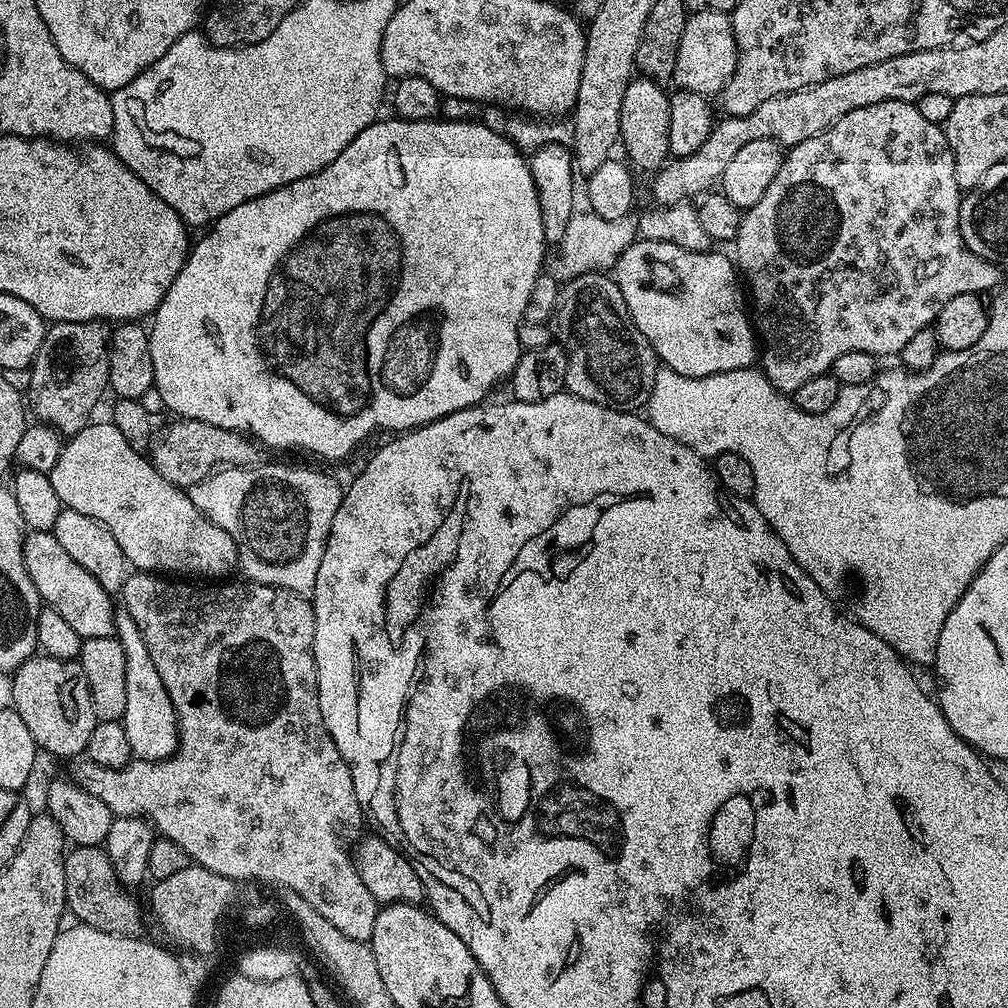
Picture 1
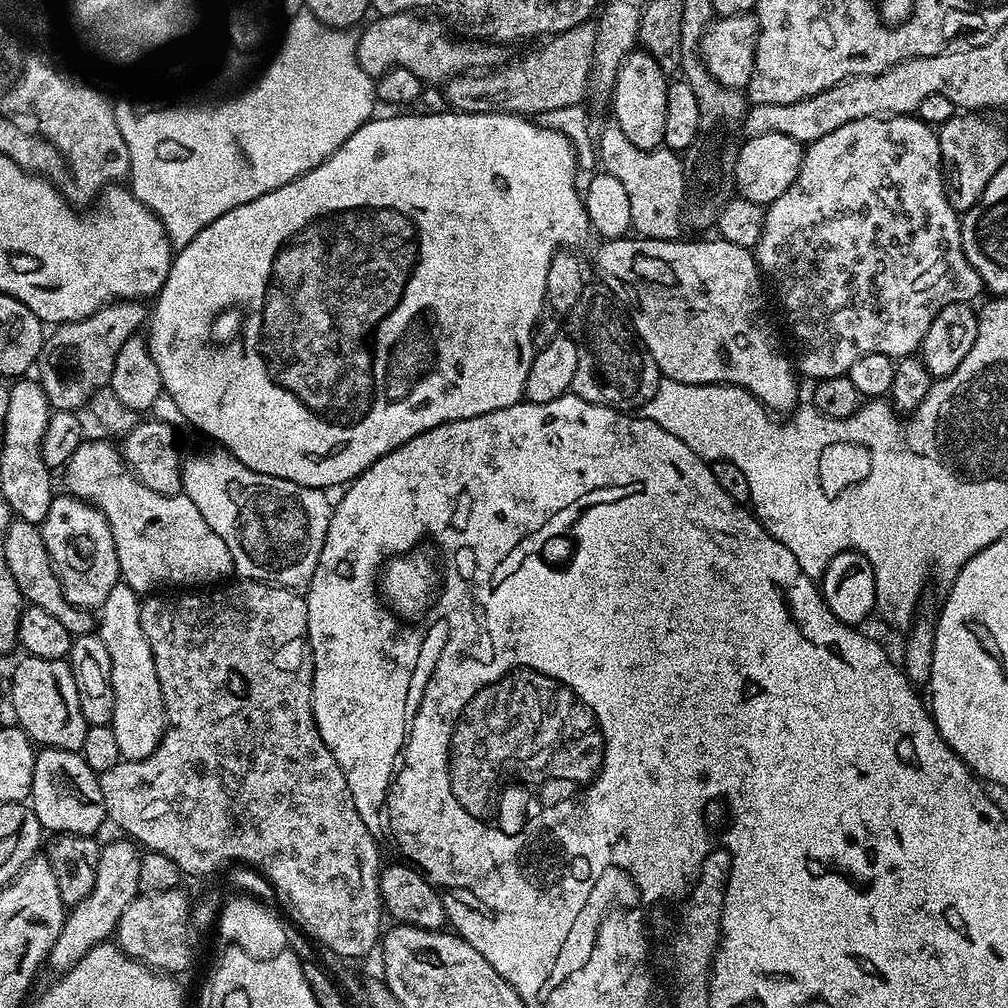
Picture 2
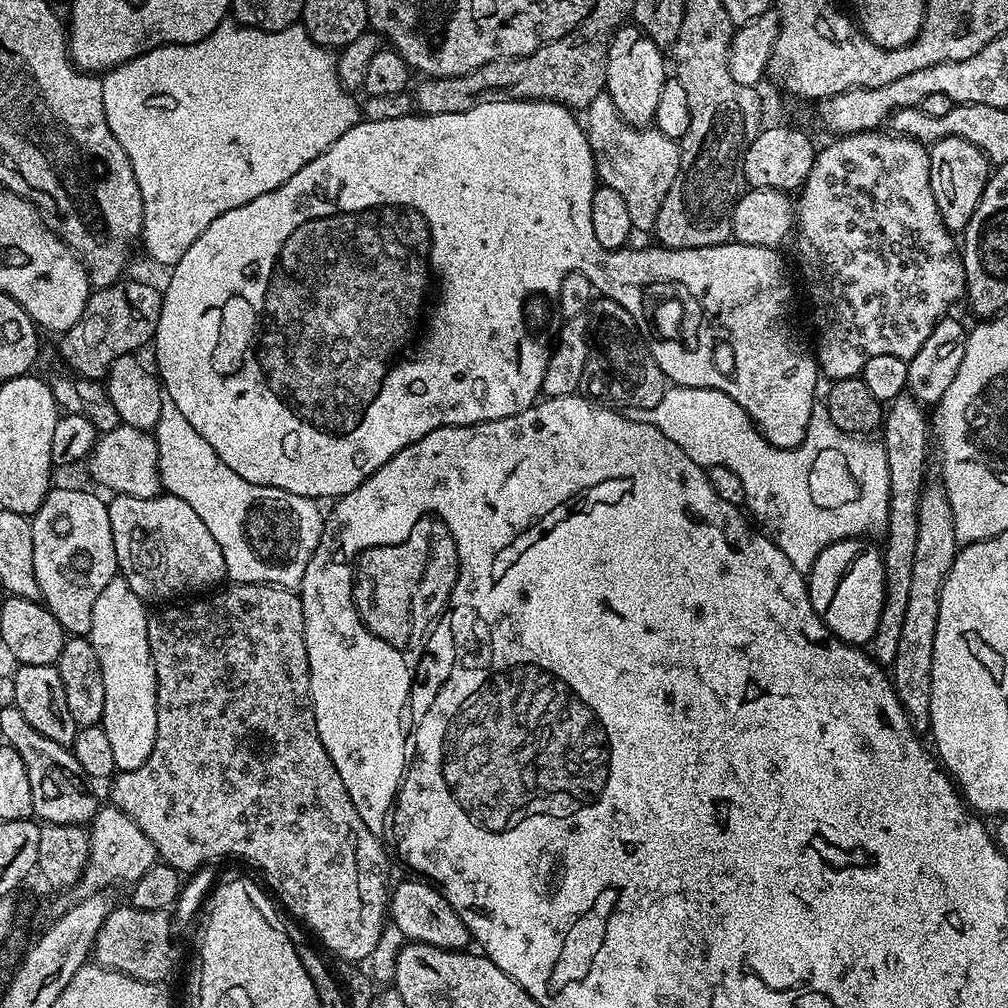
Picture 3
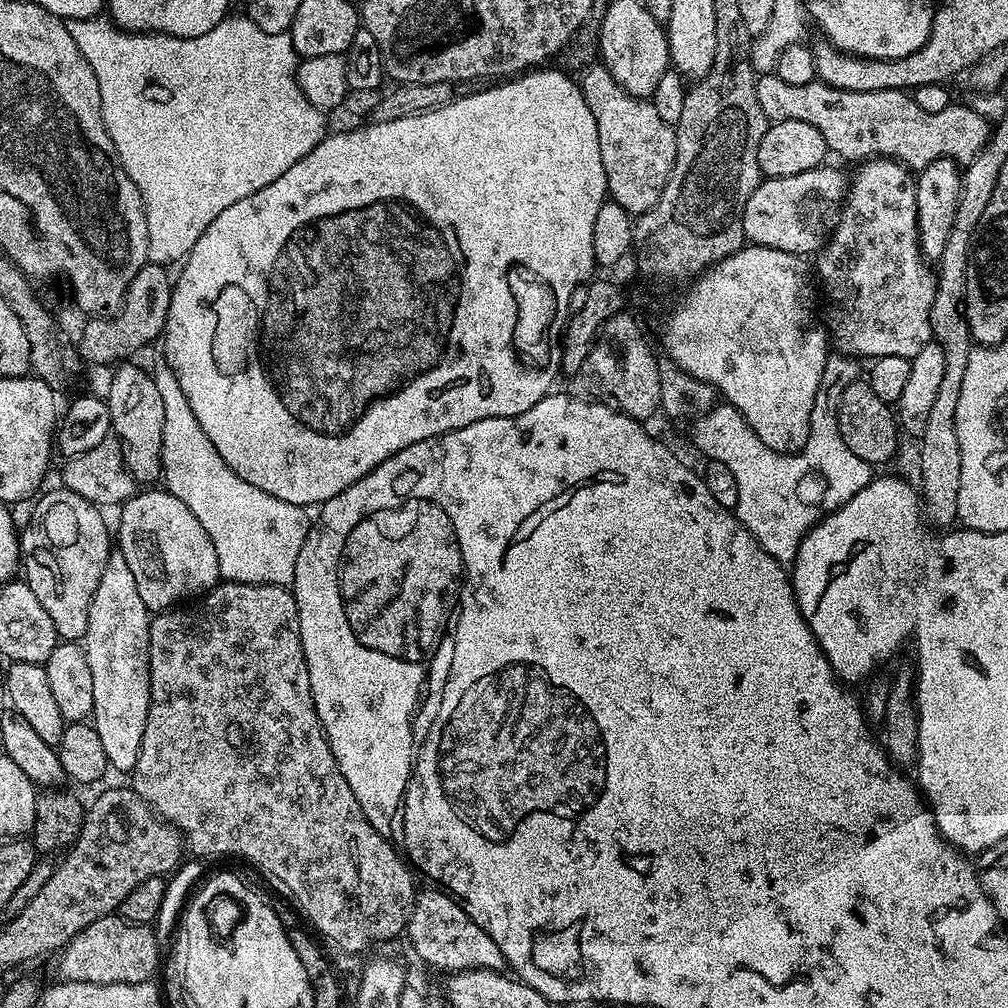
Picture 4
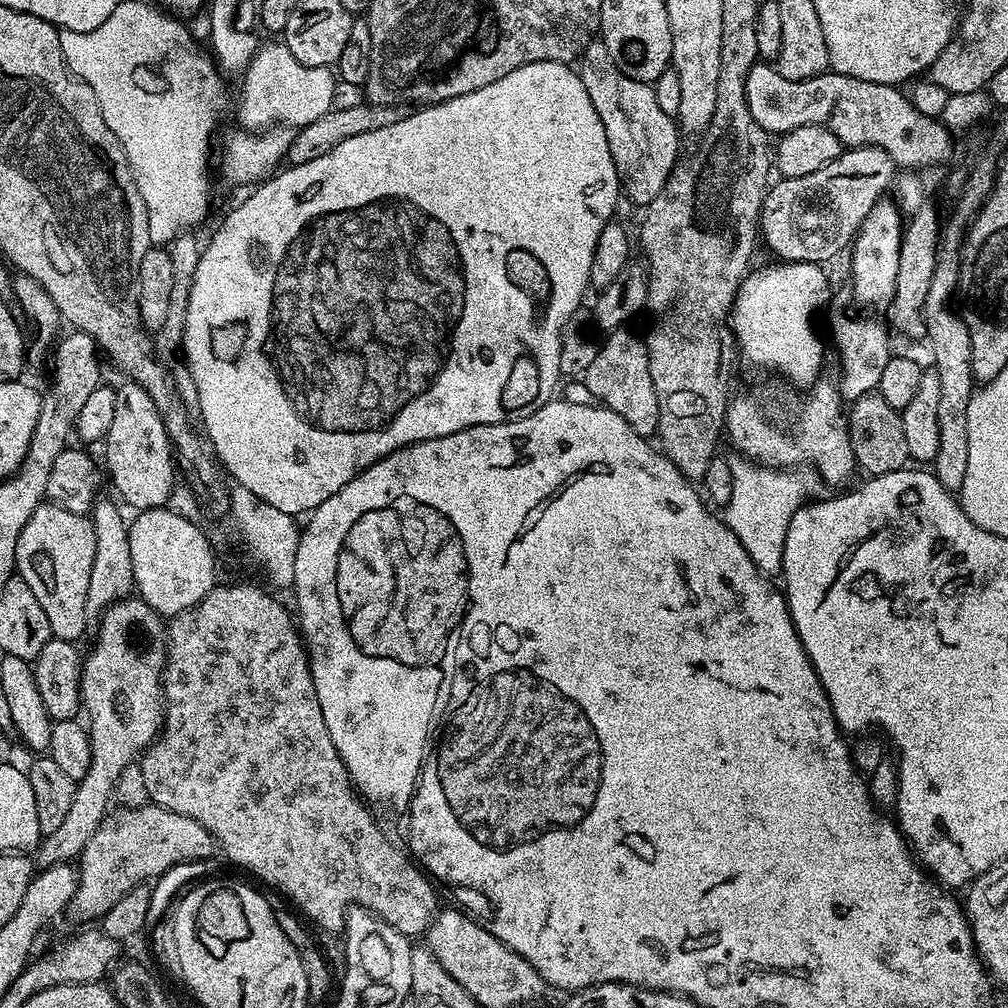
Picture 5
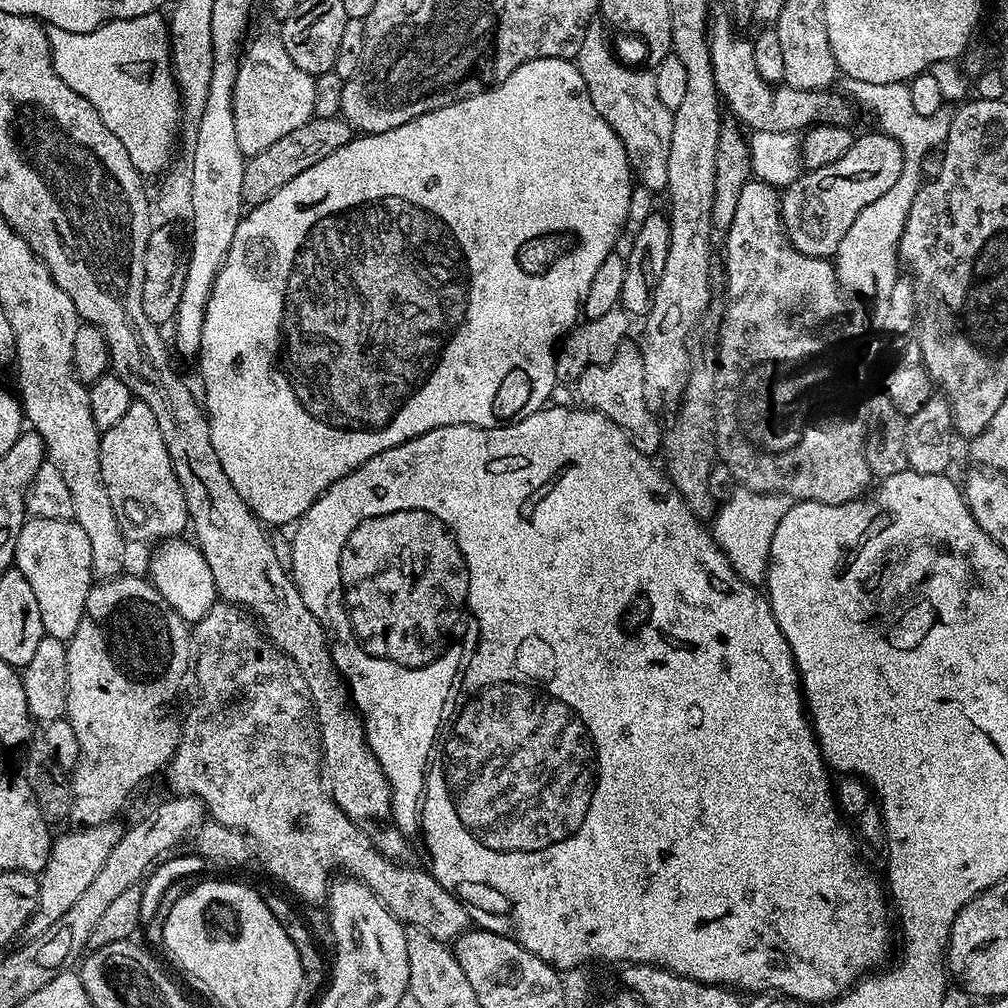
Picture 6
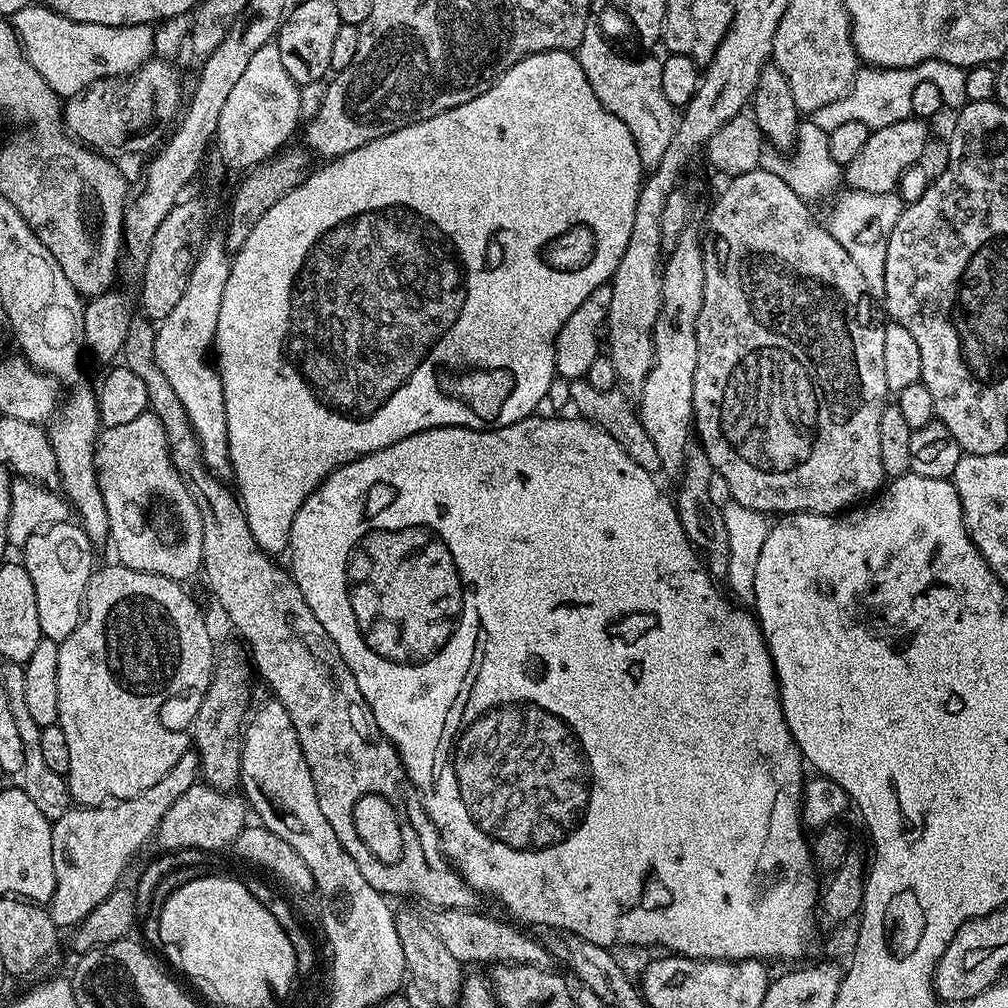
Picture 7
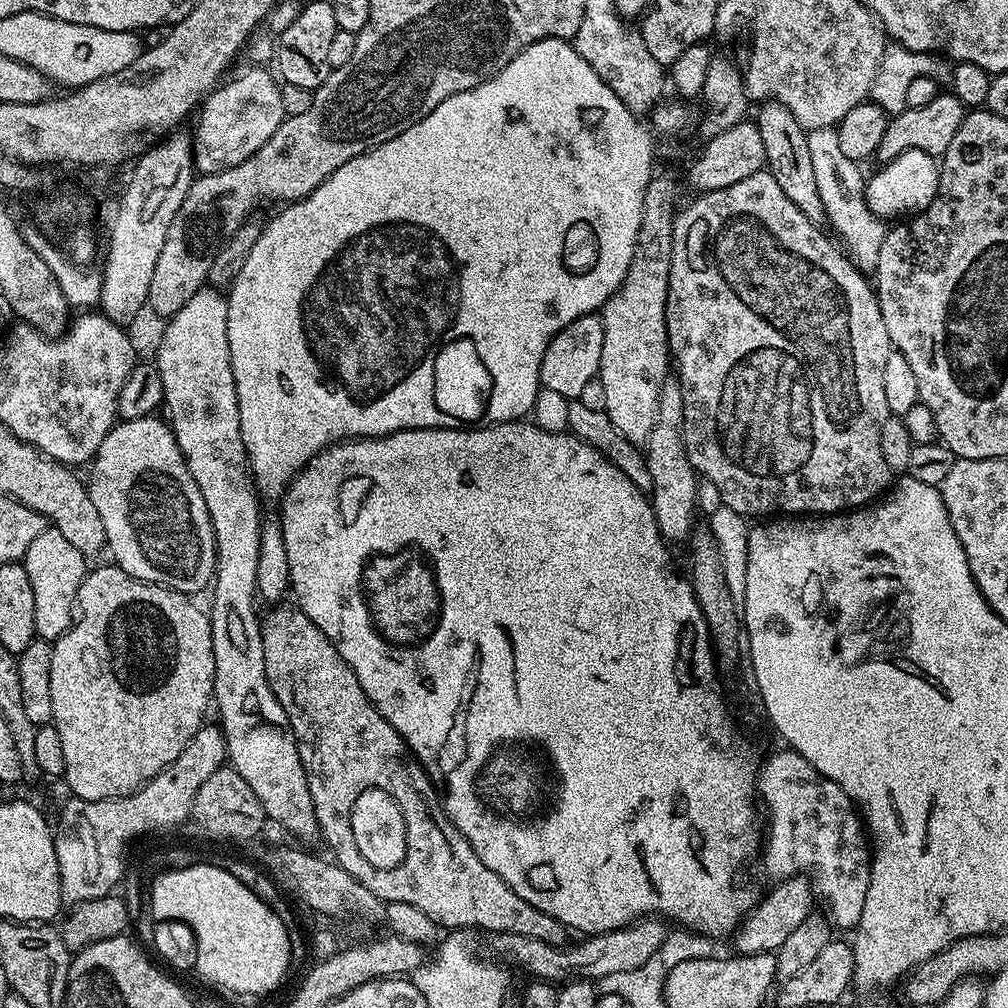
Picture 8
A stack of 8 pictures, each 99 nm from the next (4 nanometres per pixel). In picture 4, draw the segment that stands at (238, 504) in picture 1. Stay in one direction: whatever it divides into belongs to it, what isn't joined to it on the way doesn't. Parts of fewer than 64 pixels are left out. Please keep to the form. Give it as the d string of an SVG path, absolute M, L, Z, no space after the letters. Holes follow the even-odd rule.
M156 364L154 386L160 384L158 394L162 394L162 454L160 455L160 471L163 487L174 494L202 522L202 530L210 534L210 542L214 542L214 554L218 554L218 566L221 577L234 584L279 584L291 585L294 578L294 566L298 562L298 554L310 534L310 516L303 507L290 502L282 502L282 498L274 498L274 494L266 494L266 490L258 490L258 486L250 486L214 450L214 442L206 438L206 430L198 426L198 418L194 418L194 410L190 410L190 402L186 402L186 394L182 394L182 386L178 386L178 378L168 364Z

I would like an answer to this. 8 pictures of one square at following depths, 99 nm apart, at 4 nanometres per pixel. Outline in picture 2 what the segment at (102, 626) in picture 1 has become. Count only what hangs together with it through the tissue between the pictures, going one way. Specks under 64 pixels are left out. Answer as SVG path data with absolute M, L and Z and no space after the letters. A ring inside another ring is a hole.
M19 518L13 519L12 524L8 527L4 549L6 550L6 562L10 566L10 574L16 579L18 590L31 607L46 610L46 614L54 614L54 618L58 618L58 622L62 622L62 626L66 626L66 630L72 633L73 637L87 636L93 631L93 613L83 608L75 608L69 602L37 525Z

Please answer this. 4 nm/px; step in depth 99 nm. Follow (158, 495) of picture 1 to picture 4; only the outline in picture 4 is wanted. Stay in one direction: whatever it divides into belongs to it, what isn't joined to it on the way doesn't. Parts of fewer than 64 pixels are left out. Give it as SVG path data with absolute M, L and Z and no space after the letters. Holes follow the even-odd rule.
M165 491L162 496L164 500L143 500L142 496L137 494L132 499L124 501L119 509L119 512L121 511L120 544L118 540L118 551L122 554L122 558L126 558L126 566L130 566L130 571L134 573L134 582L138 585L138 594L142 597L142 602L146 602L146 606L150 610L167 610L181 602L191 601L193 598L215 588L221 579L218 554L214 554L214 542L210 542L210 534L206 534L206 530L202 530L202 522L198 522L198 518L194 518L194 514L190 514L186 502L182 502L174 494Z

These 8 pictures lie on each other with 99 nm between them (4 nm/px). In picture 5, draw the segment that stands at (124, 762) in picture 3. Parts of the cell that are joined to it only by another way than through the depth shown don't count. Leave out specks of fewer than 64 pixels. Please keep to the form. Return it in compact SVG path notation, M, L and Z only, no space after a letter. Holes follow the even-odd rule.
M104 498L97 499L90 513L92 529L96 538L94 566L90 572L90 590L86 598L86 614L90 618L104 615L111 604L131 597L136 583L134 582L134 562L130 562L130 538L128 537L129 521Z

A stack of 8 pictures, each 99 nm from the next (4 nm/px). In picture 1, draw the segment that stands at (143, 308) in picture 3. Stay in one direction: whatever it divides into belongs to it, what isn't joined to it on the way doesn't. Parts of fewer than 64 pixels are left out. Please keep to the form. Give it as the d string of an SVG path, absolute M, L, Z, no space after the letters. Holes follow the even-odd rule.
M99 320L86 322L56 322L45 331L42 346L32 360L32 367L28 372L29 386L26 391L26 400L30 405L37 421L55 428L60 434L71 438L81 432L93 419L92 411L96 403L103 398L108 388L108 342L110 328L107 323Z

